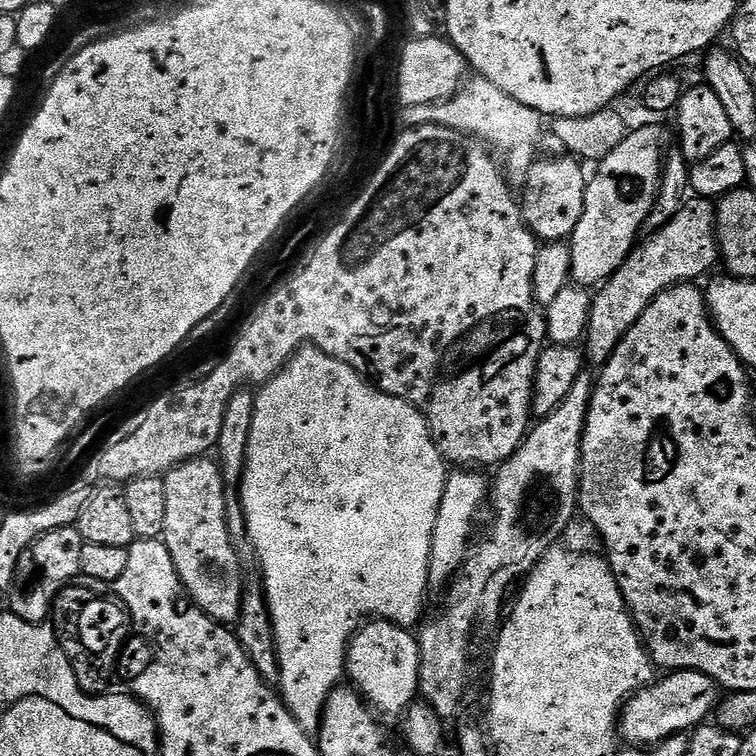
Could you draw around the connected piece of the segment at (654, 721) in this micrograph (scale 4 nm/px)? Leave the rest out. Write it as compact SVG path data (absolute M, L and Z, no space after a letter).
M672 670L624 703L620 709L618 736L621 741L636 748L651 750L666 738L691 733L692 729L705 723L715 713L722 699L721 689L706 674Z

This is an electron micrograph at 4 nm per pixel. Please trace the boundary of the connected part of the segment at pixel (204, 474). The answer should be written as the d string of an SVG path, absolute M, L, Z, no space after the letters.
M212 458L188 460L171 468L163 477L166 486L165 546L174 558L174 570L182 578L184 591L211 620L231 625L240 617L246 591L246 575L240 565L238 546L230 538L226 522L224 479L219 463Z

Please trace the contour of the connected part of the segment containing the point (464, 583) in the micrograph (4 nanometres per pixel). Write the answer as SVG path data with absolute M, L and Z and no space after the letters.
M581 374L570 394L566 394L566 402L562 402L554 414L533 423L519 450L508 463L499 465L490 488L492 532L471 545L463 566L447 585L444 609L432 617L429 615L419 625L419 695L441 718L458 715L464 704L464 695L468 692L468 663L472 660L472 631L484 611L506 599L508 591L515 589L532 567L561 543L560 535L571 526L572 519L577 519L580 451L593 387L593 377Z

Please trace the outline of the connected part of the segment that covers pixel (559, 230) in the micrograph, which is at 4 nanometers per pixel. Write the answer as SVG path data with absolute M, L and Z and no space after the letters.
M571 154L559 155L549 160L537 159L522 189L520 211L524 213L526 226L540 242L567 241L578 226L578 218L582 218L582 206L586 202L589 177L586 172L584 176L585 165Z

